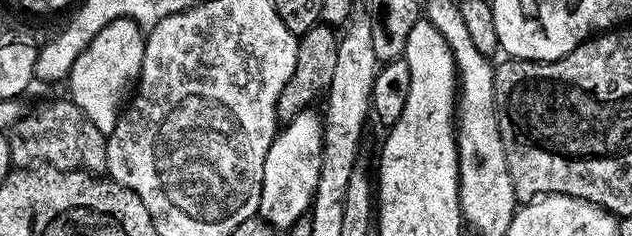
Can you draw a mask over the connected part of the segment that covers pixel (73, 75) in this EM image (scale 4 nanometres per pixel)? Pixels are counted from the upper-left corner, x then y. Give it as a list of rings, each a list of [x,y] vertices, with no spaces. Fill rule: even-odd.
[[[130,18],[114,19],[106,23],[106,27],[102,27],[102,31],[94,35],[94,39],[90,39],[86,51],[82,51],[82,55],[78,55],[78,59],[74,59],[74,65],[70,67],[66,78],[67,96],[82,110],[86,119],[90,119],[90,123],[94,123],[94,127],[98,127],[98,131],[105,135],[114,131],[120,114],[140,79],[145,36],[145,30]]]

